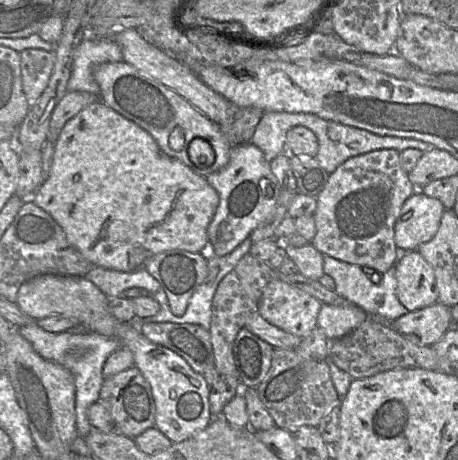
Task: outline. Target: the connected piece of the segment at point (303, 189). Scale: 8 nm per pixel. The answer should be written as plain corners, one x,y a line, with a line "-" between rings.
291,156
292,172
297,182
298,194
317,197
324,188
329,173
327,173
316,158

